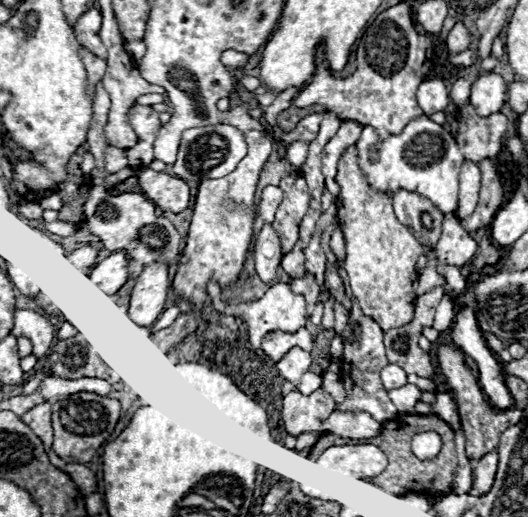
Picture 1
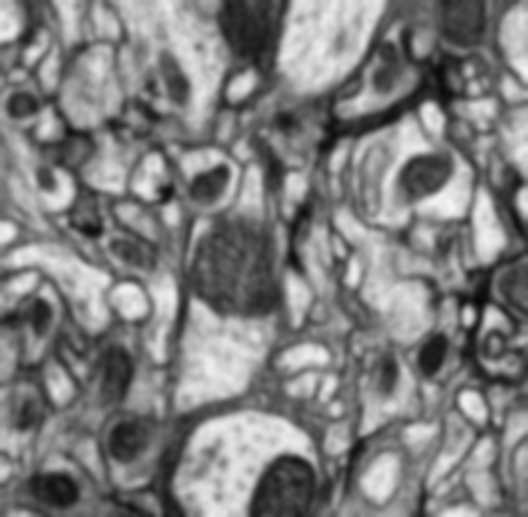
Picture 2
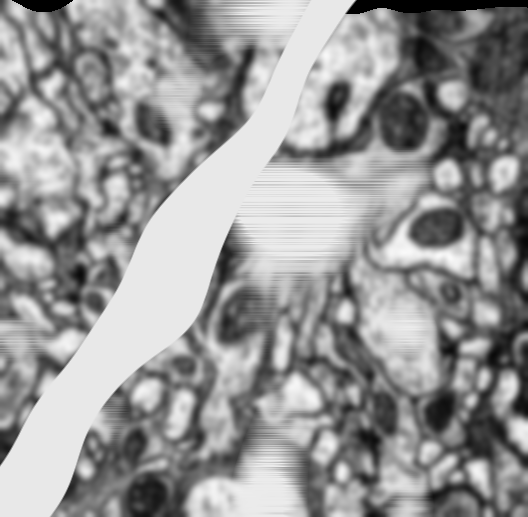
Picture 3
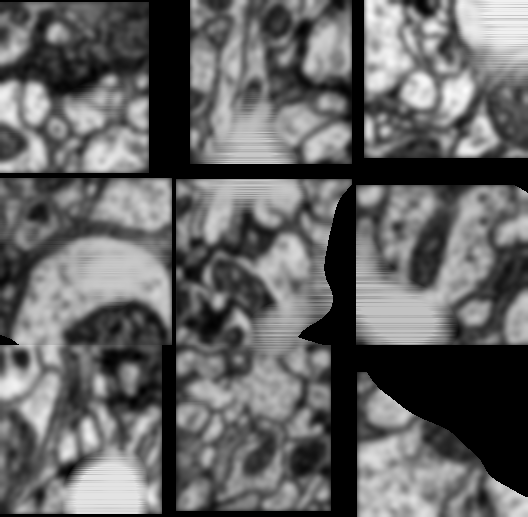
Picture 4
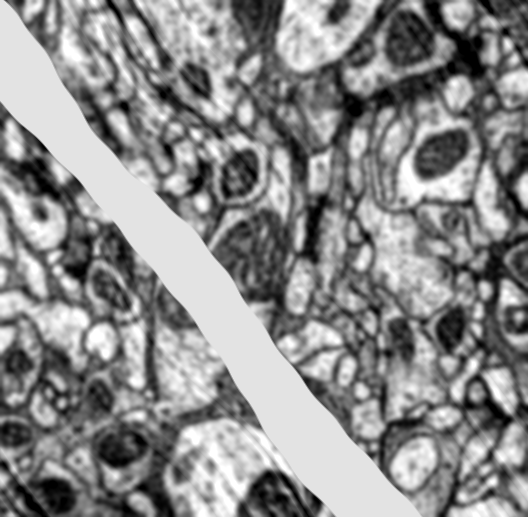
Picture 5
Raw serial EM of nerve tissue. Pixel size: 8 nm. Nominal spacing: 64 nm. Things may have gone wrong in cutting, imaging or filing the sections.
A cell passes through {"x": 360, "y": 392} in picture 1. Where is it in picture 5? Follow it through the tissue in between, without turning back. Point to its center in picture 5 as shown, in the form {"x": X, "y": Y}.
{"x": 414, "y": 380}

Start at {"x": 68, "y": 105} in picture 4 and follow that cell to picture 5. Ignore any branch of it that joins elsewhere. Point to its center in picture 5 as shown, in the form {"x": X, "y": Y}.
{"x": 515, "y": 87}

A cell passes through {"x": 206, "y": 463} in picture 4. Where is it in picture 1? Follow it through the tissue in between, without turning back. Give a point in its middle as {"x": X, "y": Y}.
{"x": 309, "y": 383}

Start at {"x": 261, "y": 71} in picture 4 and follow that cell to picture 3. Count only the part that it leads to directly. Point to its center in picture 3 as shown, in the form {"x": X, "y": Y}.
{"x": 29, "y": 262}

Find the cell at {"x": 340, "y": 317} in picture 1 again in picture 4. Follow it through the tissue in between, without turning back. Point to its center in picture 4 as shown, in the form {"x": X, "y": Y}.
{"x": 210, "y": 368}

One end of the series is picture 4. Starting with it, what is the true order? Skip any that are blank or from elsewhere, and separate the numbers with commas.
4, 2, 5, 3, 1

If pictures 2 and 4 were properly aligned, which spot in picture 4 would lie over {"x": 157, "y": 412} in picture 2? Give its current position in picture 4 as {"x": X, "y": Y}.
{"x": 73, "y": 210}

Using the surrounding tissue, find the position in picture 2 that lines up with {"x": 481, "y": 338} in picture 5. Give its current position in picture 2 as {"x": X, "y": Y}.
{"x": 458, "y": 364}

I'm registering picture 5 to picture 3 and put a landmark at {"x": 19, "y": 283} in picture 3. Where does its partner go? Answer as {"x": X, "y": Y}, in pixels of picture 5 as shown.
{"x": 29, "y": 252}

